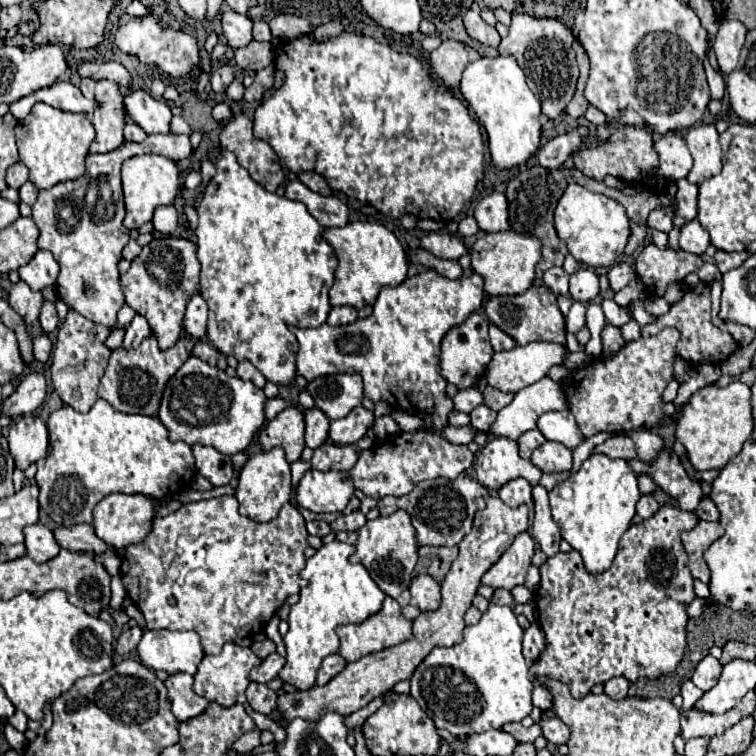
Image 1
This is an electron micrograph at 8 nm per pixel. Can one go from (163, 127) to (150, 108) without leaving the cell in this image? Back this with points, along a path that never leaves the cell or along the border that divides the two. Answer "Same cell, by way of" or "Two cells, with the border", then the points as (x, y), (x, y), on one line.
Same cell, by way of (159, 117)

